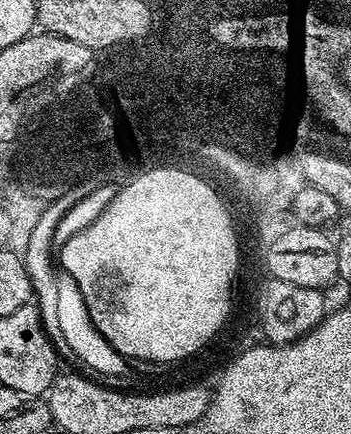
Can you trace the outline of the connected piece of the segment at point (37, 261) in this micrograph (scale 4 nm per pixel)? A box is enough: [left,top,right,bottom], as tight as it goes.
[25,176,95,359]

